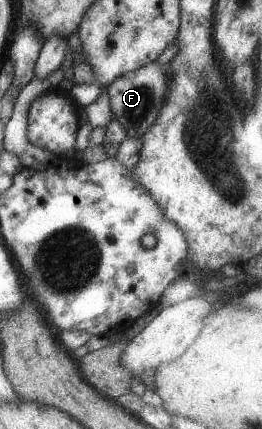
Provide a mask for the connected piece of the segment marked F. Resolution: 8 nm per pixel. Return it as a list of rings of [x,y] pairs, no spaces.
[[[149,62],[140,68],[117,76],[106,89],[109,98],[111,118],[123,127],[127,137],[139,138],[149,129],[159,113],[164,100],[166,81],[170,78],[168,64],[164,66]]]

